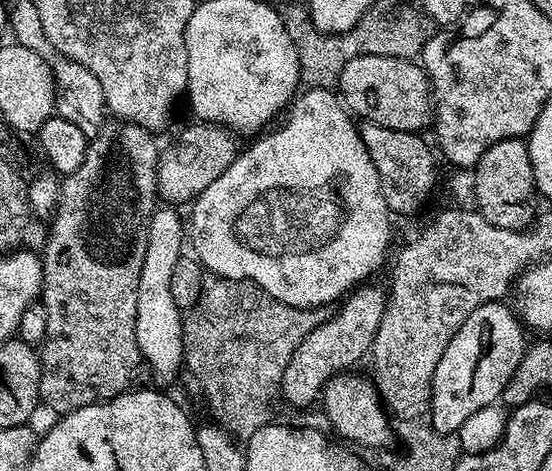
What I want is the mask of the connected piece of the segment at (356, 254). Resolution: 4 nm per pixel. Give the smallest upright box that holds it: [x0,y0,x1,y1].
[190,89,394,310]

